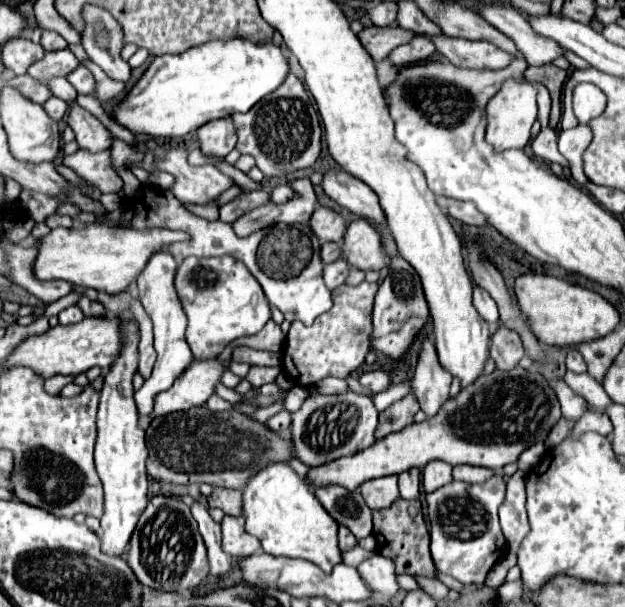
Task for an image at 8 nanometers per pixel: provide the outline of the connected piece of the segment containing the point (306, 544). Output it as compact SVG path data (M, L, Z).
M274 461L260 469L242 489L242 515L246 519L246 531L262 543L264 553L270 555L284 555L284 557L300 557L308 559L314 565L318 565L322 571L330 573L336 563L340 563L340 549L338 549L338 523L332 521L332 517L322 509L320 501L316 501L316 495L310 491L308 483L298 477L298 473L286 465L284 461Z

